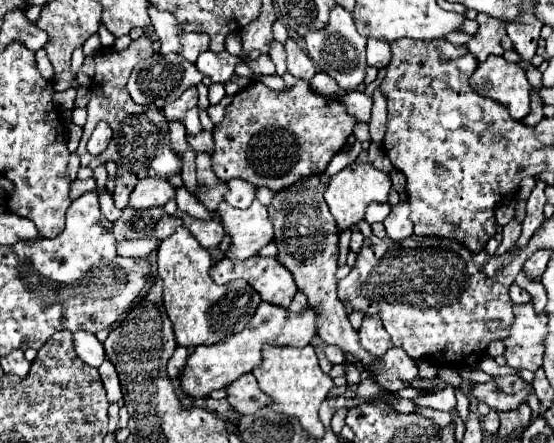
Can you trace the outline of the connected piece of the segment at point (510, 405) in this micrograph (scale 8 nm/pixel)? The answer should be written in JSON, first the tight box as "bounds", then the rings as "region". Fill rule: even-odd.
{"bounds":[473,375,533,411],"region":[[[505,375],[491,379],[489,383],[479,383],[473,387],[477,401],[485,401],[497,411],[513,411],[533,393],[533,385],[525,383],[519,375]]]}

